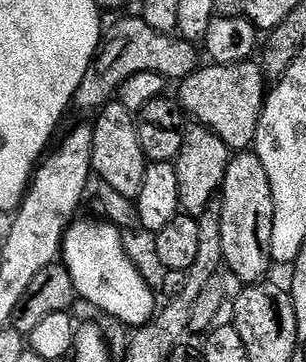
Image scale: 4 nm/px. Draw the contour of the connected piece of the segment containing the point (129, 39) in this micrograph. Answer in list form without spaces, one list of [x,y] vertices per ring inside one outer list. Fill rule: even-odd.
[[[140,17],[121,19],[118,23],[108,24],[101,36],[101,46],[96,57],[91,61],[87,73],[77,90],[76,106],[83,110],[96,112],[116,96],[117,90],[127,81],[127,77],[135,77],[135,73],[159,73],[166,80],[180,81],[199,69],[197,63],[198,48],[188,39],[182,39],[168,31],[156,31]]]

